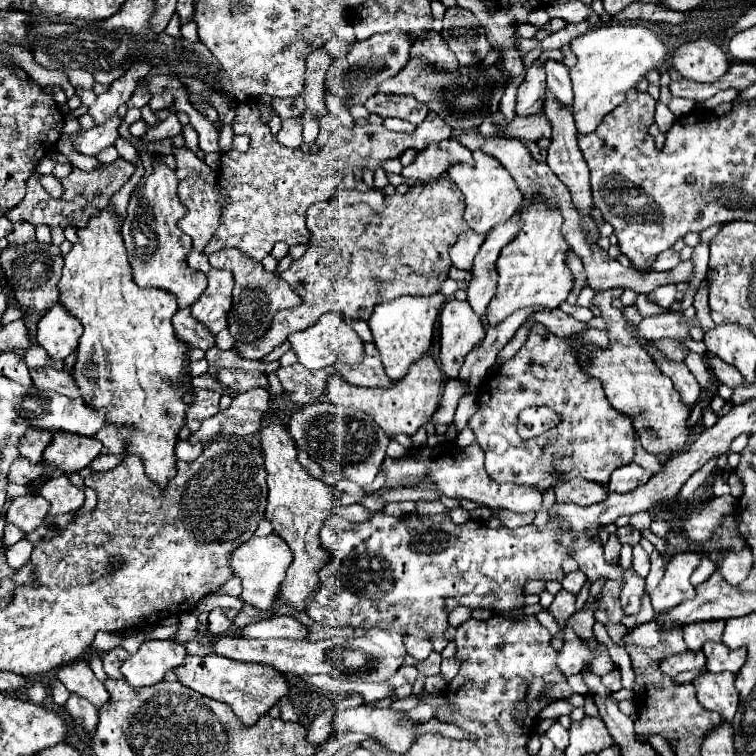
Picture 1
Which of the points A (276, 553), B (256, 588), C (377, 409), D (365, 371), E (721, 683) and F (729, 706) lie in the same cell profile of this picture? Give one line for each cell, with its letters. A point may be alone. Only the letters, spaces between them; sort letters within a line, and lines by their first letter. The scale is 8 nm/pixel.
A B
C
D
E F

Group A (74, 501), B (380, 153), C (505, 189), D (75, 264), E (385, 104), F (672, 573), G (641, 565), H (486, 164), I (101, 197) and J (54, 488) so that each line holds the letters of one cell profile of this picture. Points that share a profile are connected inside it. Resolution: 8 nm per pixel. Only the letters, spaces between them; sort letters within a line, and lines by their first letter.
A J
B
C H
D
E
F
G
I

